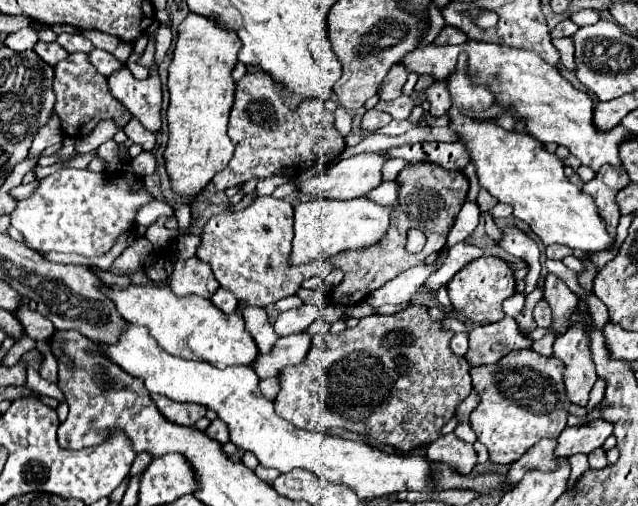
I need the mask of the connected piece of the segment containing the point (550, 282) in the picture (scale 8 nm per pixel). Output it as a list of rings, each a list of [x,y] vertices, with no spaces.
[[[547,275],[545,279],[545,295],[543,295],[553,311],[553,323],[545,329],[535,329],[529,337],[533,341],[545,337],[547,333],[553,333],[555,337],[563,335],[569,327],[569,319],[571,313],[575,313],[573,309],[577,307],[577,295],[555,275]]]

